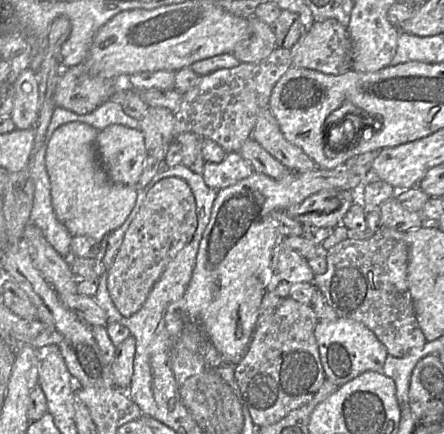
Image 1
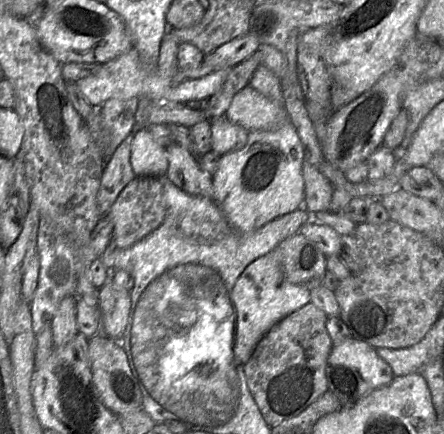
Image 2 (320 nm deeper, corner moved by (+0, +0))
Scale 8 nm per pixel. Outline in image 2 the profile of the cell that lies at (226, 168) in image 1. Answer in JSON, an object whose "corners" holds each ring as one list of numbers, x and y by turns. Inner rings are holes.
{"corners":[[225,116,209,119,212,133,212,152,223,156,241,149,247,141,248,131,230,122]]}

